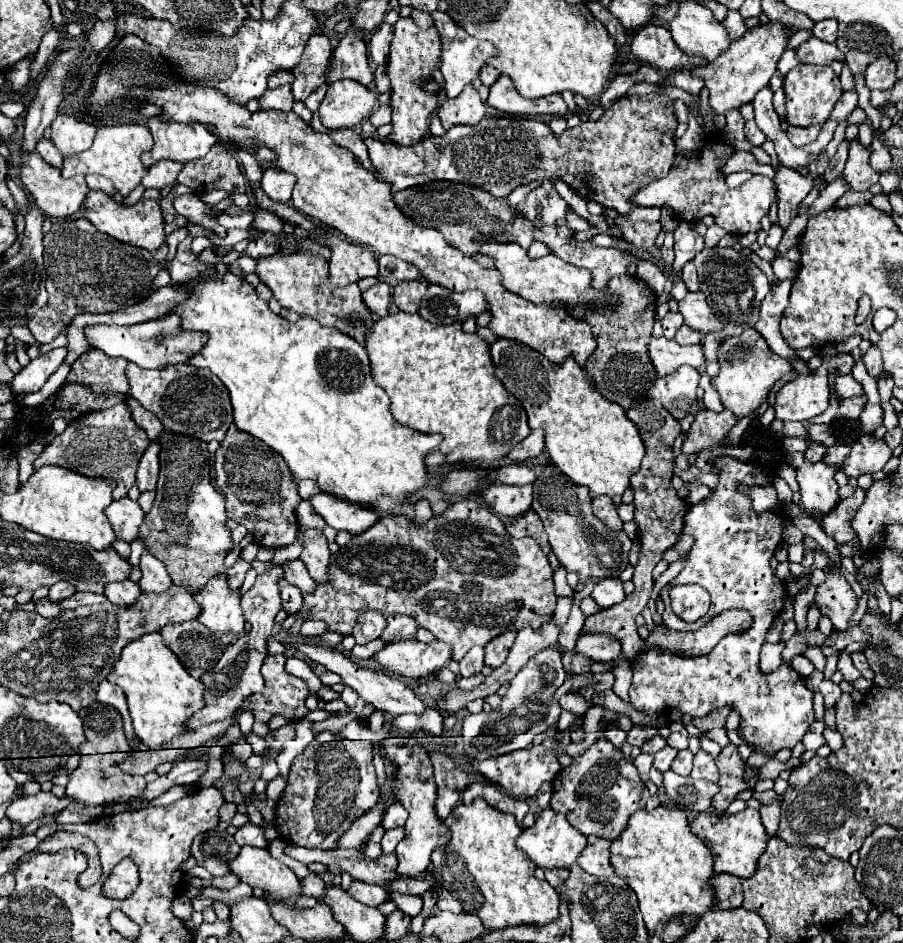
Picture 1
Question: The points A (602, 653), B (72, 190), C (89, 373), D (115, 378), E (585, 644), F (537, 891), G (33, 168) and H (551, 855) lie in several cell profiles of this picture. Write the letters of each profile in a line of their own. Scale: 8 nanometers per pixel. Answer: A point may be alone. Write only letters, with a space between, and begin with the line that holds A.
A E
B G
C D
F
H

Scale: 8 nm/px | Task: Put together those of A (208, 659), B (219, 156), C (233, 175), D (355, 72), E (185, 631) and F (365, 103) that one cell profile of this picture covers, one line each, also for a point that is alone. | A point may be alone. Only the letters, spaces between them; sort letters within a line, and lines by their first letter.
A E
B C
D
F

